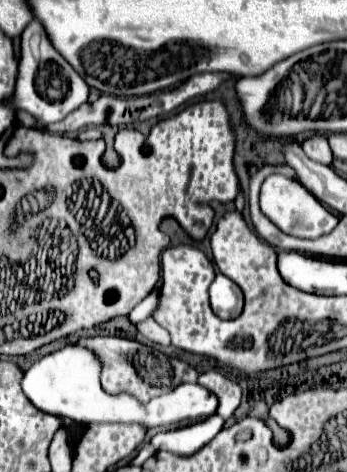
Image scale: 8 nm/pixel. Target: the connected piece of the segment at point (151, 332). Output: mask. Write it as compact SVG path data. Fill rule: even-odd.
M147 319L147 321L139 323L137 329L139 329L139 333L145 335L149 341L159 343L159 345L169 345L169 333L167 333L167 329L163 329L155 319Z

